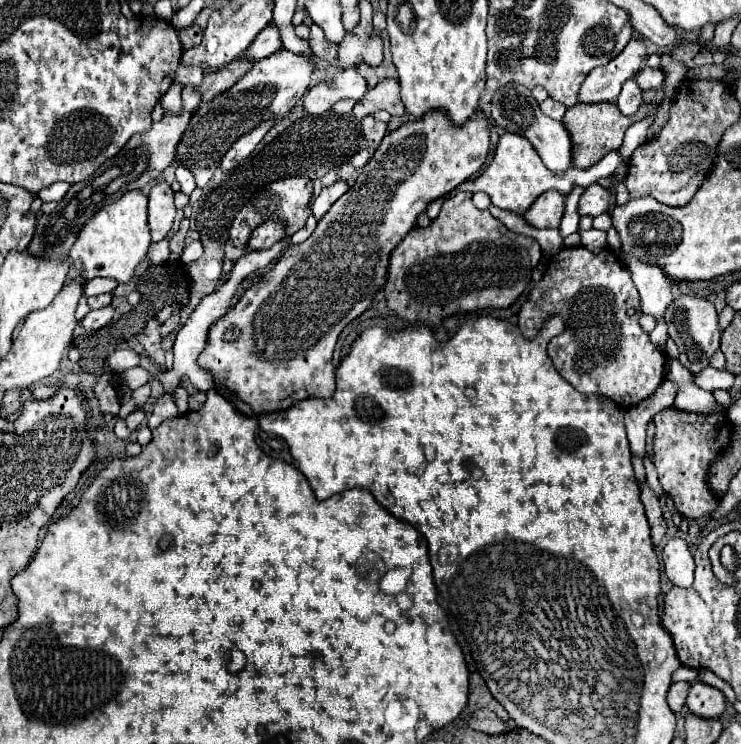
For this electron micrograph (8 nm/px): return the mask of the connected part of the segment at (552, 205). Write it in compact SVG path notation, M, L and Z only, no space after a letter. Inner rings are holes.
M557 190L541 194L535 204L523 214L525 220L535 228L557 228L565 212L565 196Z

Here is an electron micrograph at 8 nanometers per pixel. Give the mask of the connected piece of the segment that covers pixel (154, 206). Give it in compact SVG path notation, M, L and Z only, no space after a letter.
M157 182L149 192L149 230L151 240L159 242L169 236L175 220L173 190L167 182Z

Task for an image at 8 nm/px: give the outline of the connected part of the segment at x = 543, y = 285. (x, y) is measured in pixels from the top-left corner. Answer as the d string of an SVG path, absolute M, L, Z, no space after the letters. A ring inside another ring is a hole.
M583 246L577 248L561 248L555 256L551 256L549 266L543 278L533 286L529 298L523 302L519 312L519 328L525 338L535 338L543 326L543 322L553 316L561 314L565 318L565 332L559 334L549 342L547 354L553 360L557 372L579 392L583 394L603 394L619 404L623 410L637 406L639 402L653 396L657 386L665 380L665 366L667 354L659 350L651 340L649 334L641 328L641 306L639 306L639 292L631 282L629 270L623 266L619 256L605 248L599 254L589 252Z

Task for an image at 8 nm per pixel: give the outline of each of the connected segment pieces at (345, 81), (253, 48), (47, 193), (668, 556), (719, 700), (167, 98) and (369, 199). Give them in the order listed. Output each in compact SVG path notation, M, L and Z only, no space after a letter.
M355 66L345 70L337 70L335 76L329 76L317 82L313 88L307 90L303 96L303 106L309 114L325 114L333 108L335 102L351 98L359 100L367 92L367 80L357 72Z
M267 26L263 32L257 34L257 38L253 40L253 44L245 50L245 58L257 62L261 58L267 58L269 54L281 50L281 36L279 30L275 26Z
M55 182L53 186L47 186L43 190L37 192L37 196L43 200L43 202L57 202L61 200L69 190L69 184L67 182Z
M669 540L663 548L665 574L673 586L687 588L693 582L693 556L685 540Z
M697 680L691 684L685 708L699 718L719 718L725 712L725 696L717 688Z
M173 82L173 86L163 94L161 106L163 106L165 110L171 110L171 112L177 112L177 110L181 108L181 90L175 90L175 82Z
M433 110L421 120L407 122L383 138L355 184L319 220L315 232L305 242L285 248L277 264L241 296L225 318L211 326L199 364L213 374L219 388L225 386L229 400L245 404L237 406L239 412L259 416L287 410L291 404L311 396L331 398L335 392L335 366L331 362L335 342L341 330L361 316L385 286L391 250L407 236L417 224L417 216L427 212L433 200L443 198L479 172L487 160L487 152L489 124L483 114L473 116L463 126L455 126L443 110Z

